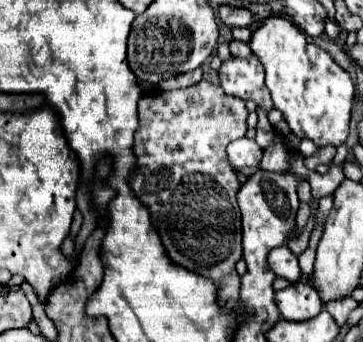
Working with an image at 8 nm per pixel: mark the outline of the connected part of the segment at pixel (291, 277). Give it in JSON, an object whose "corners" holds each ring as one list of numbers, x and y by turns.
{"corners":[[281,245,281,247,275,247,269,257,267,257,267,263,269,263,269,269,277,275,277,277,283,277,291,283,295,283,299,277,301,277,301,271,299,271,299,265,297,265,297,257,289,251,289,247]]}

